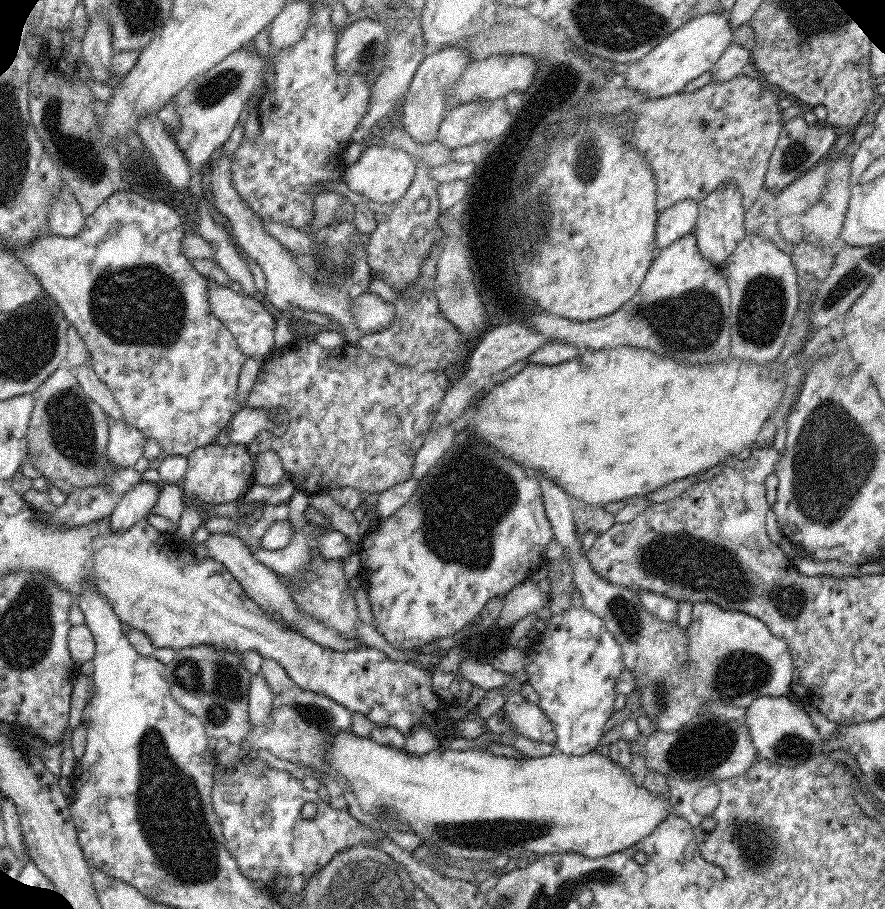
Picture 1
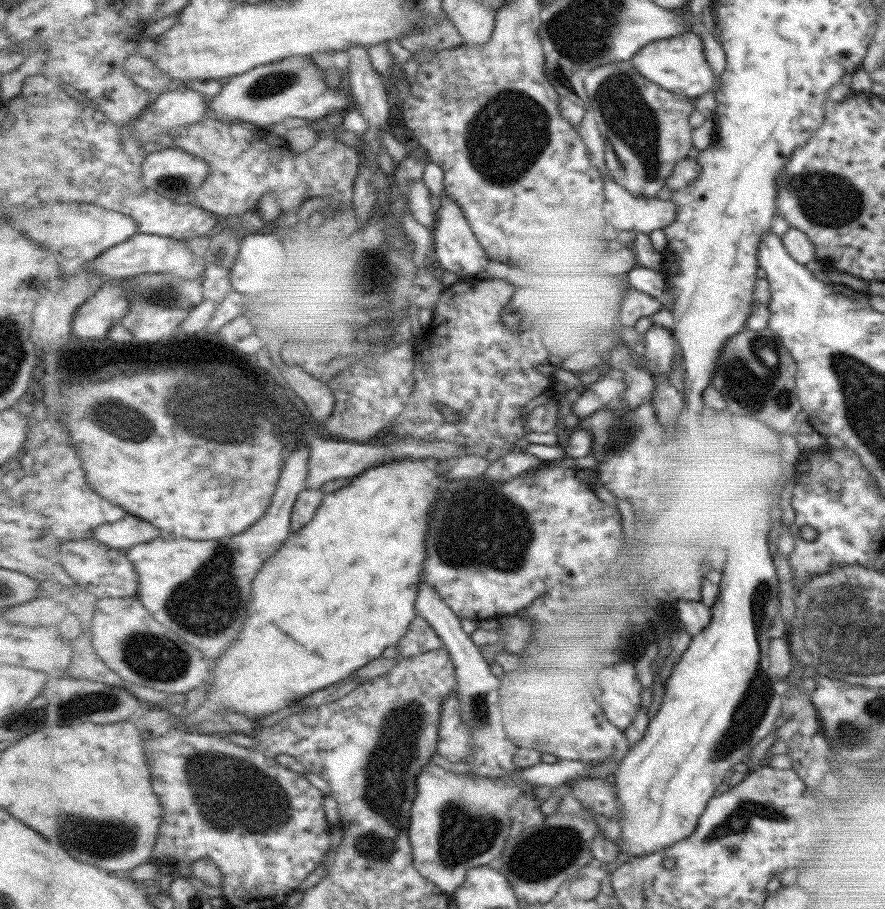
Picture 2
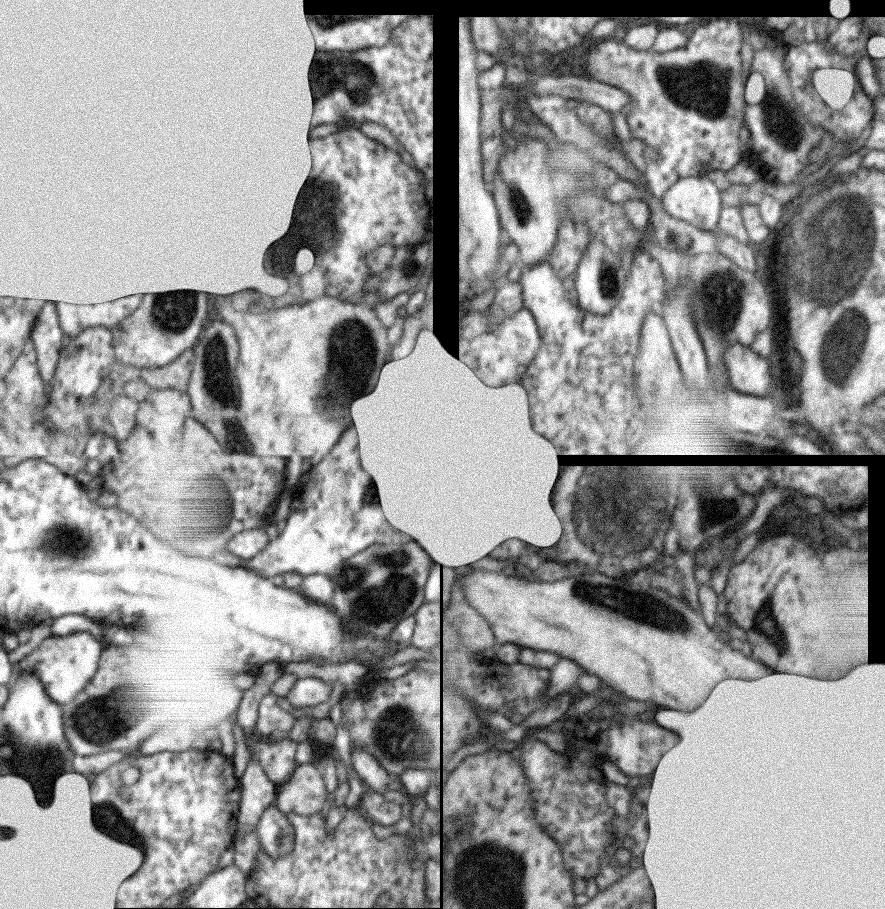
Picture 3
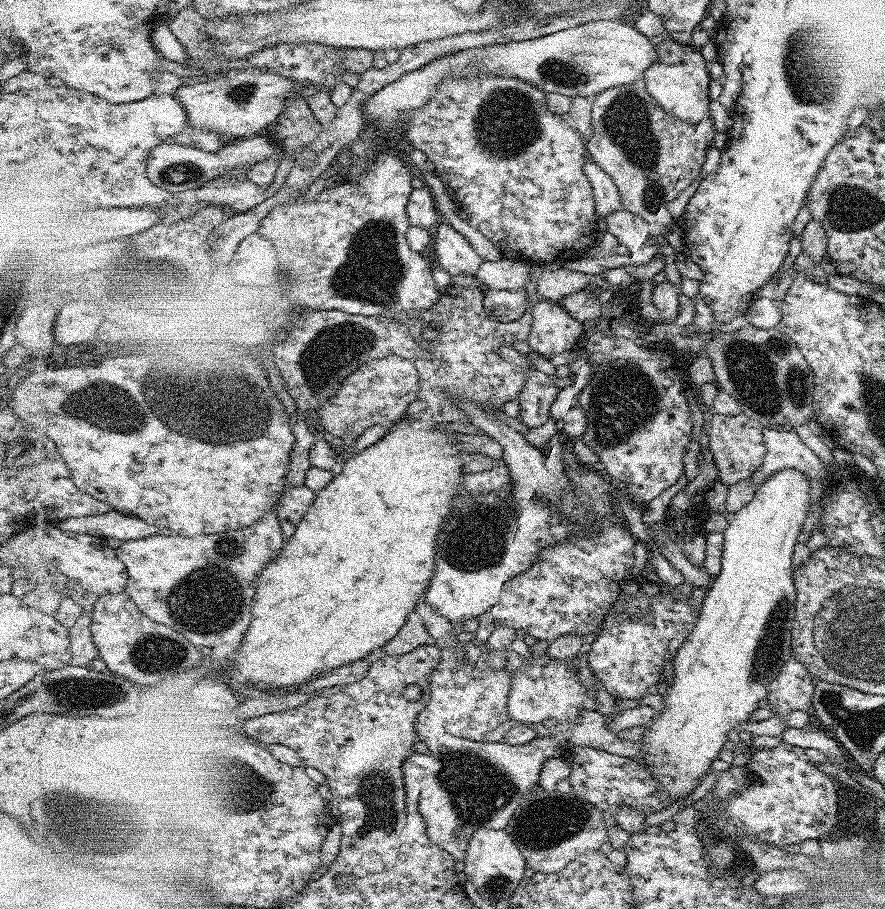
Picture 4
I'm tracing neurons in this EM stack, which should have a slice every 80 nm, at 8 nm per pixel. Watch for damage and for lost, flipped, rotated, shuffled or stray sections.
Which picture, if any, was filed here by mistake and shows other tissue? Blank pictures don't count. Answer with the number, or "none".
none

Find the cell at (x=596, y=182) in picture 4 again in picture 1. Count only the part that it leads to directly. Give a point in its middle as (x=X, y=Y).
(x=125, y=449)

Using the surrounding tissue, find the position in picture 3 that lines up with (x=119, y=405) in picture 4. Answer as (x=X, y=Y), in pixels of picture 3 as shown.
(x=838, y=335)

